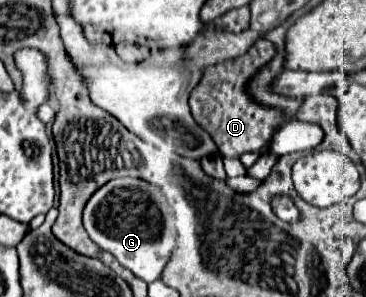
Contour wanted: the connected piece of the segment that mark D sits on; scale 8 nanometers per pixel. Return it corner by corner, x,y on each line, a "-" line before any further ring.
257,39
247,49
247,53
235,59
205,67
199,85
189,95
189,107
195,123
211,135
211,139
215,141
223,157
241,157
247,151
265,151
271,141
275,125
283,123
283,117
277,111
255,105
245,95
245,89
243,89
245,81
271,57
273,57
273,45
265,39

